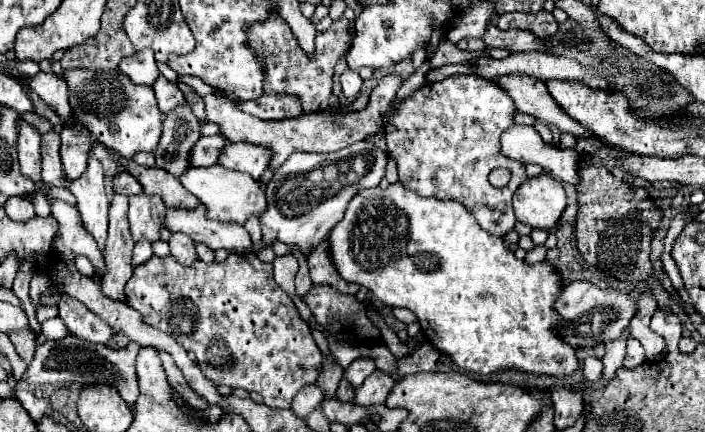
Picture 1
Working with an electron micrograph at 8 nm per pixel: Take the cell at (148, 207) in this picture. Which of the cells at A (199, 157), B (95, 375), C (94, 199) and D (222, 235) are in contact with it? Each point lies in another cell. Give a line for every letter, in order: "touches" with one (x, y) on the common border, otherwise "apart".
A: apart
B: apart
C: apart
D: touches (163, 217)

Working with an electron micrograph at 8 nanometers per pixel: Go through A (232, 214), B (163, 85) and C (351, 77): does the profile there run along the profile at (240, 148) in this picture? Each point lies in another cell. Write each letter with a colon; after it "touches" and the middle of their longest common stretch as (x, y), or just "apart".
A: touches (237, 170)
B: apart
C: apart

